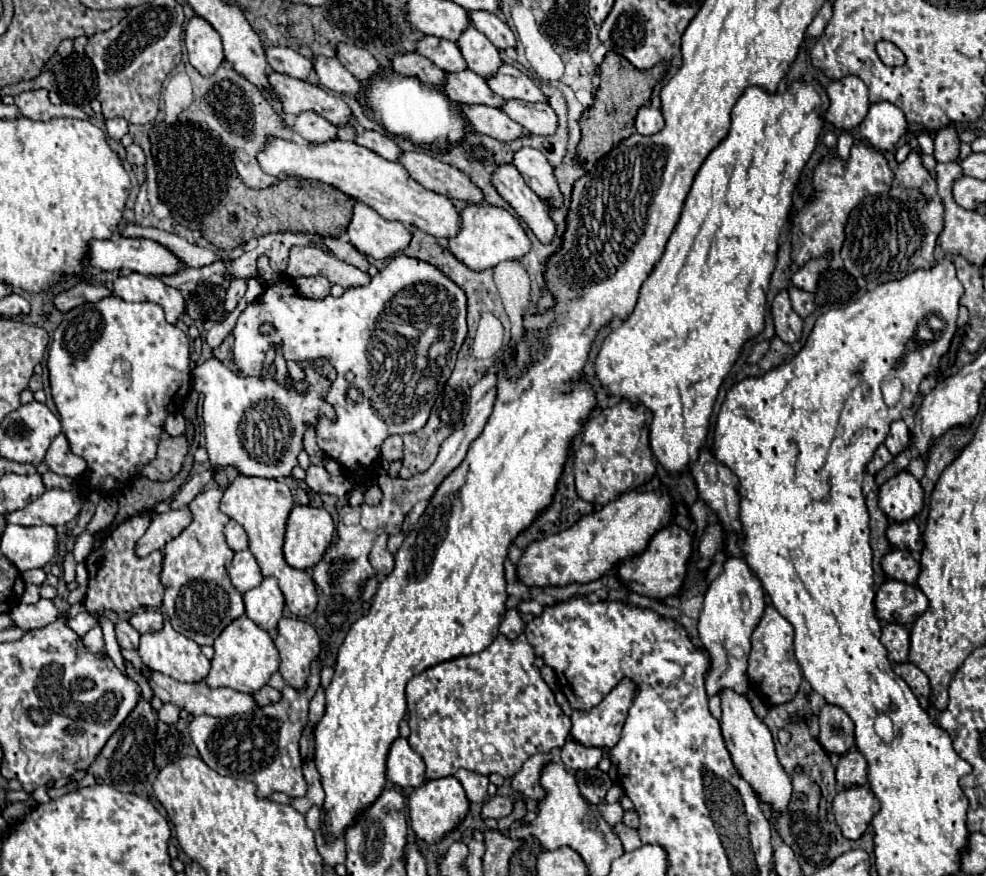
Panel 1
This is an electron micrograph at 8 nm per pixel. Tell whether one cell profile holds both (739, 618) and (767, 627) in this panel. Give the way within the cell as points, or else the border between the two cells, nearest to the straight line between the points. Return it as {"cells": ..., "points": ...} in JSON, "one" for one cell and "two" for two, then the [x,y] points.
{"cells":"two","points":[[748,663],[752,632],[757,626],[757,621],[761,618],[761,615],[764,615],[767,605]]}

